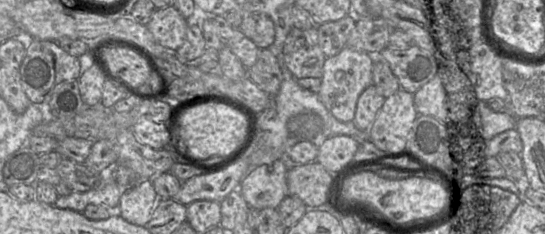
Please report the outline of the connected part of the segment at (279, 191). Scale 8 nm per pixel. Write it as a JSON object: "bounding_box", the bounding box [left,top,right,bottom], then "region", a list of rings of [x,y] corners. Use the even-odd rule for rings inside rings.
{"bounding_box":[238,160,296,210],"region":[[[276,160],[270,164],[265,164],[251,169],[246,176],[242,179],[238,190],[252,210],[262,209],[277,209],[283,199],[288,196],[287,187],[287,172],[289,167],[296,165],[288,165],[284,160]]]}

